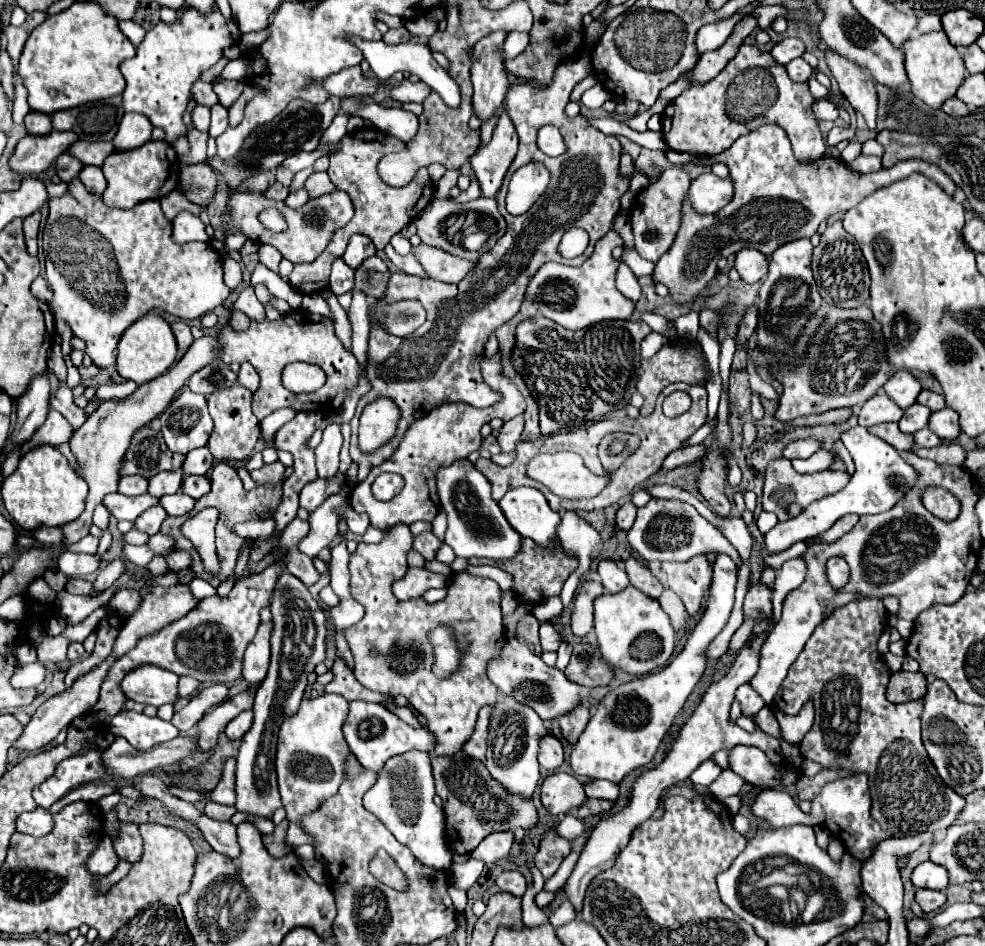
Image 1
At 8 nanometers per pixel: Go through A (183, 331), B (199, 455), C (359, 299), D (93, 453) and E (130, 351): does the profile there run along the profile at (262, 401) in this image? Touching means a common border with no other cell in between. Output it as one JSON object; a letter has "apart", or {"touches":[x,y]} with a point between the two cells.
{"A":"apart","B":"apart","C":{"touches":[357,360]},"D":{"touches":[219,345]},"E":"apart"}

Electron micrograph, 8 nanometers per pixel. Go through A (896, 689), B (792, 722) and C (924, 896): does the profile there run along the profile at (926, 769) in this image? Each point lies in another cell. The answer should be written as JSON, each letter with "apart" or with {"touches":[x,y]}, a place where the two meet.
{"A":{"touches":[894,702]},"B":{"touches":[797,713]},"C":"apart"}

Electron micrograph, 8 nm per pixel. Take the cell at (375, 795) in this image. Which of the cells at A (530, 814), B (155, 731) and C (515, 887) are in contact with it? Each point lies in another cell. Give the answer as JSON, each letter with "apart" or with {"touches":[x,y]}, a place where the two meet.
{"A":{"touches":[444,830]},"B":"apart","C":"apart"}

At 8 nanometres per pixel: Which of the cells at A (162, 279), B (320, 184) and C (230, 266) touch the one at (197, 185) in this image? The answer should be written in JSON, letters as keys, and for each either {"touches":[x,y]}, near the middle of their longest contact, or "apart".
{"A":"apart","B":"apart","C":"apart"}

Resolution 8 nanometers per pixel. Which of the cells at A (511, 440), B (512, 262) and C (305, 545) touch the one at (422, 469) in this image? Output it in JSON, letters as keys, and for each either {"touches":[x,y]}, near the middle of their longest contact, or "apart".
{"A":{"touches":[514,416]},"B":{"touches":[428,412]},"C":{"touches":[348,493]}}

